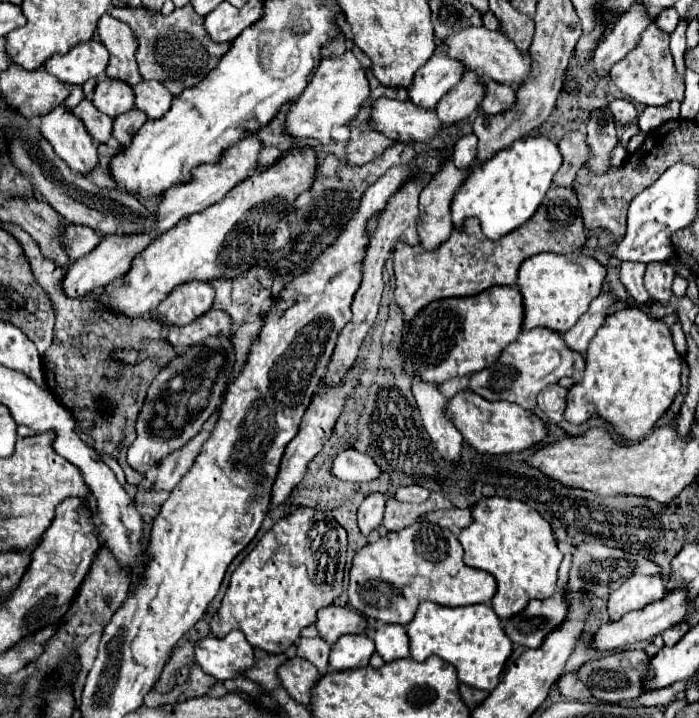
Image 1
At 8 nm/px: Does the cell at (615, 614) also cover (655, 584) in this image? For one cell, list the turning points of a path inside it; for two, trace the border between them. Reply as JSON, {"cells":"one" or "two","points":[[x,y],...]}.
{"cells":"one","points":[[633,597]]}

